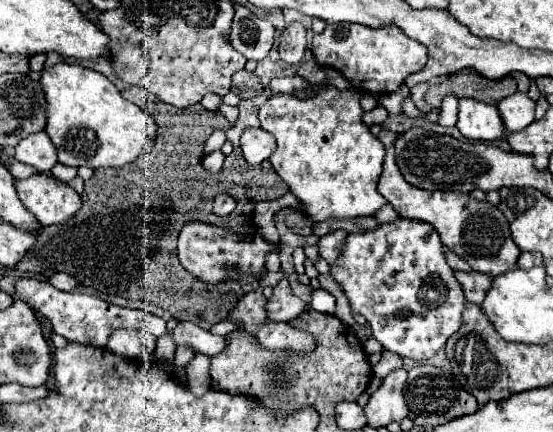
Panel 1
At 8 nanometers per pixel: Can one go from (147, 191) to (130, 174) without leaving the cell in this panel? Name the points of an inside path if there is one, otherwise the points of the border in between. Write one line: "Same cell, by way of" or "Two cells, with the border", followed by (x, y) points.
Same cell, by way of (140, 182)

